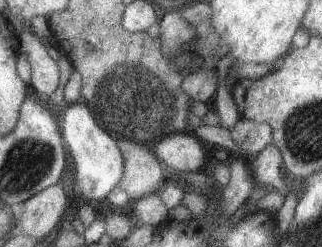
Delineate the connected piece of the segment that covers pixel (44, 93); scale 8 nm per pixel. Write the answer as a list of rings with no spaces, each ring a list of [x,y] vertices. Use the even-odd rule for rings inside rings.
[[[29,27],[18,31],[17,38],[20,42],[20,51],[26,54],[30,64],[30,87],[40,98],[46,100],[56,90],[60,80],[57,62],[48,56],[45,41],[37,39]]]

